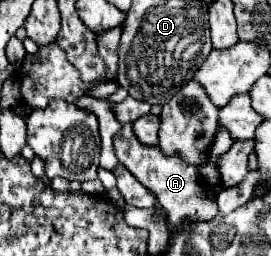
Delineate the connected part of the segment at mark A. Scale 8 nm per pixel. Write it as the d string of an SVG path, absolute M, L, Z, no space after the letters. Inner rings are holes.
M131 125L121 127L113 139L113 145L117 159L133 173L139 183L143 183L157 197L157 203L167 213L169 227L179 227L185 223L185 219L193 219L193 223L197 223L209 221L217 215L217 199L209 199L209 195L201 191L201 173L197 167L187 165L179 155L163 155L159 147L145 147L137 141Z

